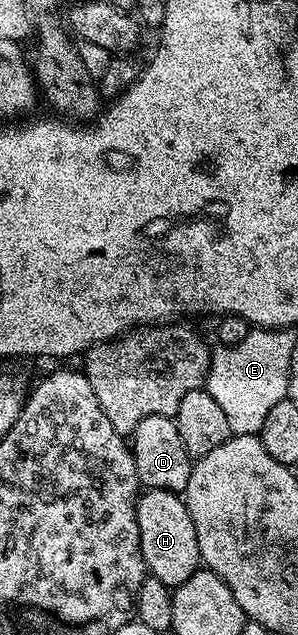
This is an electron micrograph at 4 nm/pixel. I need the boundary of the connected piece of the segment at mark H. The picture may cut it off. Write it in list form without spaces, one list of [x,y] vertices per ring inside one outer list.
[[[157,488],[141,491],[136,502],[136,517],[147,575],[158,578],[158,582],[175,590],[179,584],[186,582],[186,578],[201,571],[198,534],[194,534],[194,522],[183,495]]]

